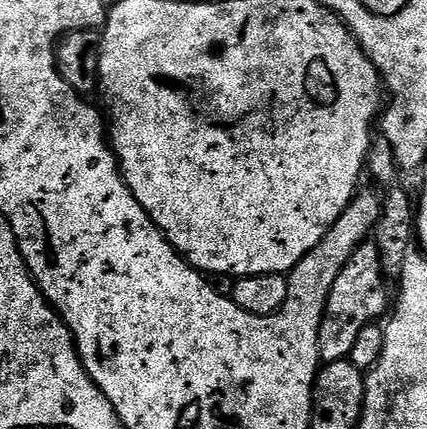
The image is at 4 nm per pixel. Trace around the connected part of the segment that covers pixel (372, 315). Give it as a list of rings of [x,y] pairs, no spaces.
[[[371,241],[360,243],[337,273],[333,289],[329,289],[325,313],[319,326],[319,358],[323,363],[336,363],[339,359],[348,358],[353,341],[357,341],[357,333],[361,333],[365,325],[382,320],[388,314],[387,284],[378,248]]]

